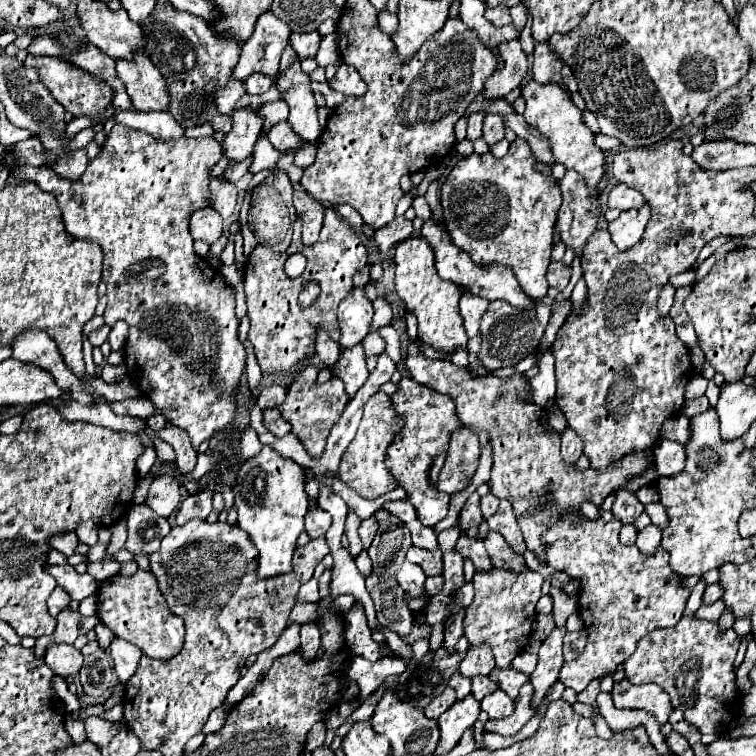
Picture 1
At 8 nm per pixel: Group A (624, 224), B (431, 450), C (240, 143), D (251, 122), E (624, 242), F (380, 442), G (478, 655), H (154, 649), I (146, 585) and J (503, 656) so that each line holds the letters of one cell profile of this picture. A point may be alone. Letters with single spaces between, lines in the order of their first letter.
A E
B
C D
F
G
H I
J

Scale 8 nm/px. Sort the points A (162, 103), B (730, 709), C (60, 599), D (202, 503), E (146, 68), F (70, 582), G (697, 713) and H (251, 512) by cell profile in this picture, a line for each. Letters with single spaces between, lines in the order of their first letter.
A E
B G
C
D
F
H

